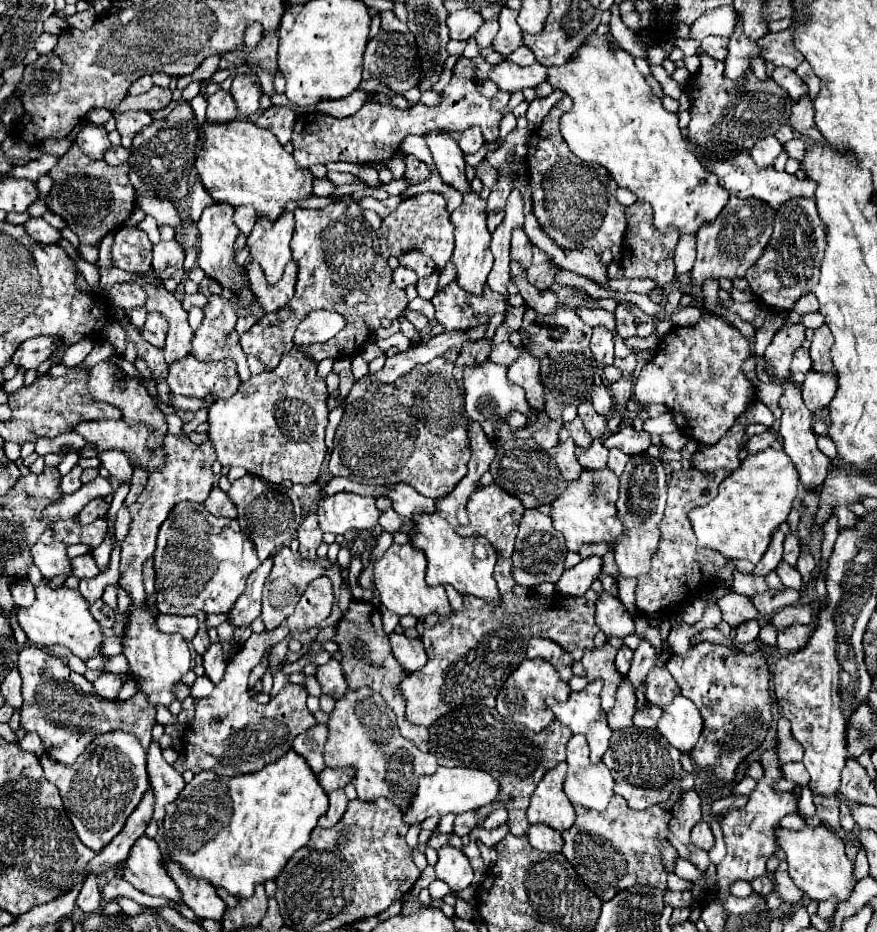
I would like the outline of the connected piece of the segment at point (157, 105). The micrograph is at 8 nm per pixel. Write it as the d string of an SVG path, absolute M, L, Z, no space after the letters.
M157 85L151 87L151 91L131 97L127 95L117 111L131 111L131 109L143 109L143 111L159 111L165 109L171 103L171 89L161 89Z

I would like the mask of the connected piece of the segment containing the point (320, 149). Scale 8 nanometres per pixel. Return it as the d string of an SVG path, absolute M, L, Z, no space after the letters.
M461 57L453 69L453 79L443 91L443 101L437 107L425 107L417 103L409 109L397 109L393 105L381 105L379 101L367 101L355 115L337 119L321 113L299 115L293 129L293 157L299 167L311 167L315 163L329 161L349 161L349 163L385 163L393 157L399 143L407 135L421 135L431 131L465 131L471 125L479 125L483 137L495 141L499 135L501 113L491 109L489 99L485 99L473 85L471 59Z

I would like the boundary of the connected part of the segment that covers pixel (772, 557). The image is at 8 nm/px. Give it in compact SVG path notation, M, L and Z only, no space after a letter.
M777 529L777 531L773 533L773 537L771 537L771 543L769 543L765 555L763 555L761 561L755 565L755 571L753 571L753 573L765 577L765 573L775 571L775 567L781 563L781 555L783 555L783 539L785 539L785 533Z

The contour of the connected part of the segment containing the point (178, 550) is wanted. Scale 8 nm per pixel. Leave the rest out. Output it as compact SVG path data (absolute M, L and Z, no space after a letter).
M177 505L173 513L169 515L169 521L161 525L159 537L157 537L157 549L155 549L155 607L159 613L165 615L177 615L187 617L195 615L197 611L203 613L227 613L233 609L235 601L247 587L247 577L261 565L253 543L249 537L241 531L237 519L223 519L213 517L209 511L205 511L205 505Z

